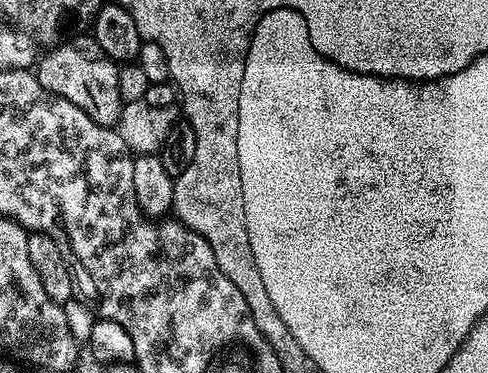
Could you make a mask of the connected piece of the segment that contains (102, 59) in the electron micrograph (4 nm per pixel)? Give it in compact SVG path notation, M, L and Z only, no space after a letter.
M93 35L78 36L67 44L55 43L51 52L44 51L36 64L36 75L40 86L60 98L68 98L72 106L80 106L92 122L105 128L114 128L122 116L124 102L120 98L119 65L98 49Z

